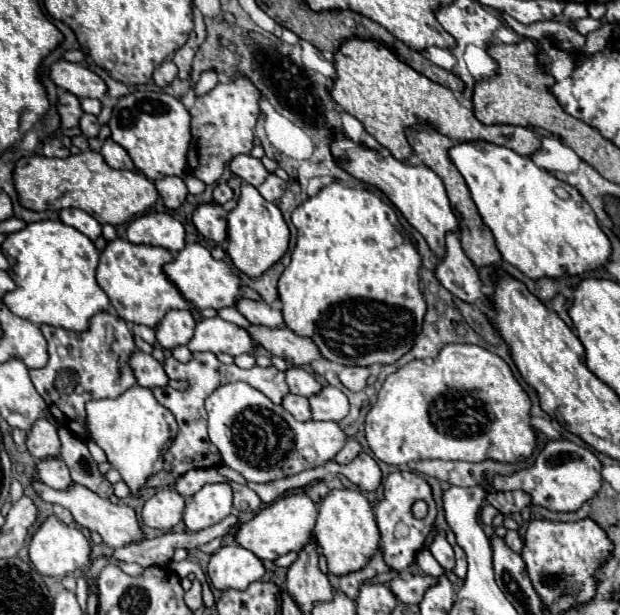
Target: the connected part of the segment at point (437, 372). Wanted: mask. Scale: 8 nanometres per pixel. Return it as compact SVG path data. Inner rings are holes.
M447 344L437 358L425 362L425 360L411 360L407 362L405 366L401 366L397 372L389 374L387 380L383 382L379 394L377 394L377 402L371 406L369 414L367 414L367 422L365 422L365 436L367 436L367 442L373 450L373 454L387 462L387 464L409 464L409 462L417 462L417 460L425 460L425 458L439 458L439 460L467 460L467 462L481 462L481 460L497 460L497 462L505 462L505 464L515 464L515 462L525 462L533 450L537 448L537 432L535 428L531 426L531 400L527 396L527 392L523 390L523 386L515 380L509 364L481 348L481 346L475 346L475 344Z

